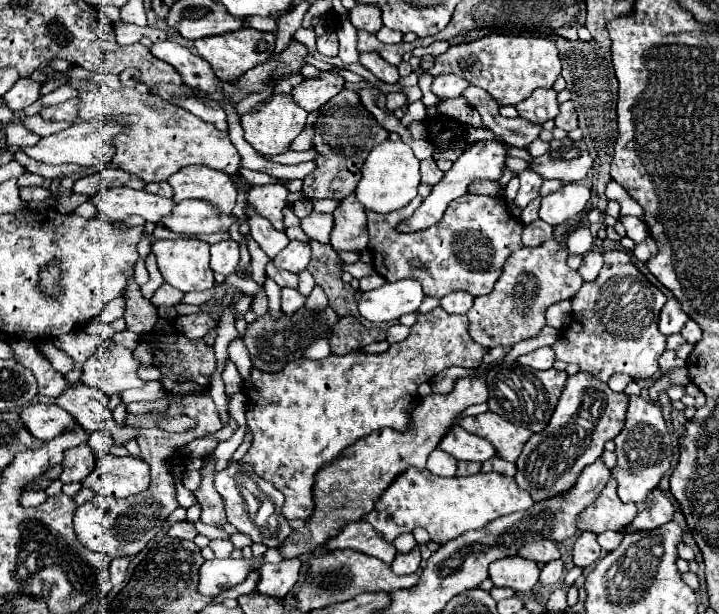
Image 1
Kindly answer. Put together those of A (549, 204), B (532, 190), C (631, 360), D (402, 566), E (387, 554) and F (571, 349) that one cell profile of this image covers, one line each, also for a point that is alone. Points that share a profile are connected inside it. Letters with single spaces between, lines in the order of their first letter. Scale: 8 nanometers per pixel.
A
B
C F
D
E

